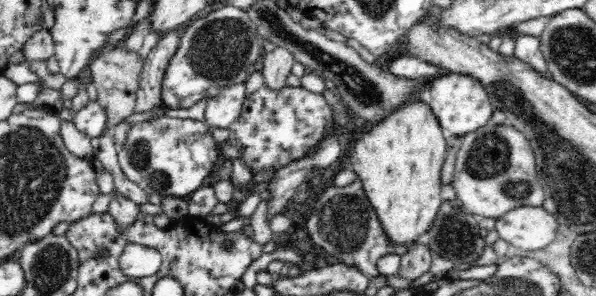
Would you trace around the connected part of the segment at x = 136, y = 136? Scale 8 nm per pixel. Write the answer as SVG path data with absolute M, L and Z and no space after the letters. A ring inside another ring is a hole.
M160 115L157 118L131 125L126 134L125 142L118 149L119 164L128 180L136 182L146 192L155 193L161 197L183 198L198 190L220 158L218 144L215 143L208 127L202 121L172 118L168 115Z

